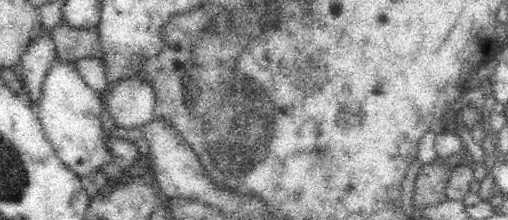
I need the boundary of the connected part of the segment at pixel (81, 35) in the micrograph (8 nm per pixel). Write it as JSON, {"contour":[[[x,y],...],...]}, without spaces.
{"contour":[[[62,23],[52,31],[52,39],[56,43],[56,59],[60,61],[78,61],[82,57],[104,59],[98,45],[98,27],[78,29]]]}

